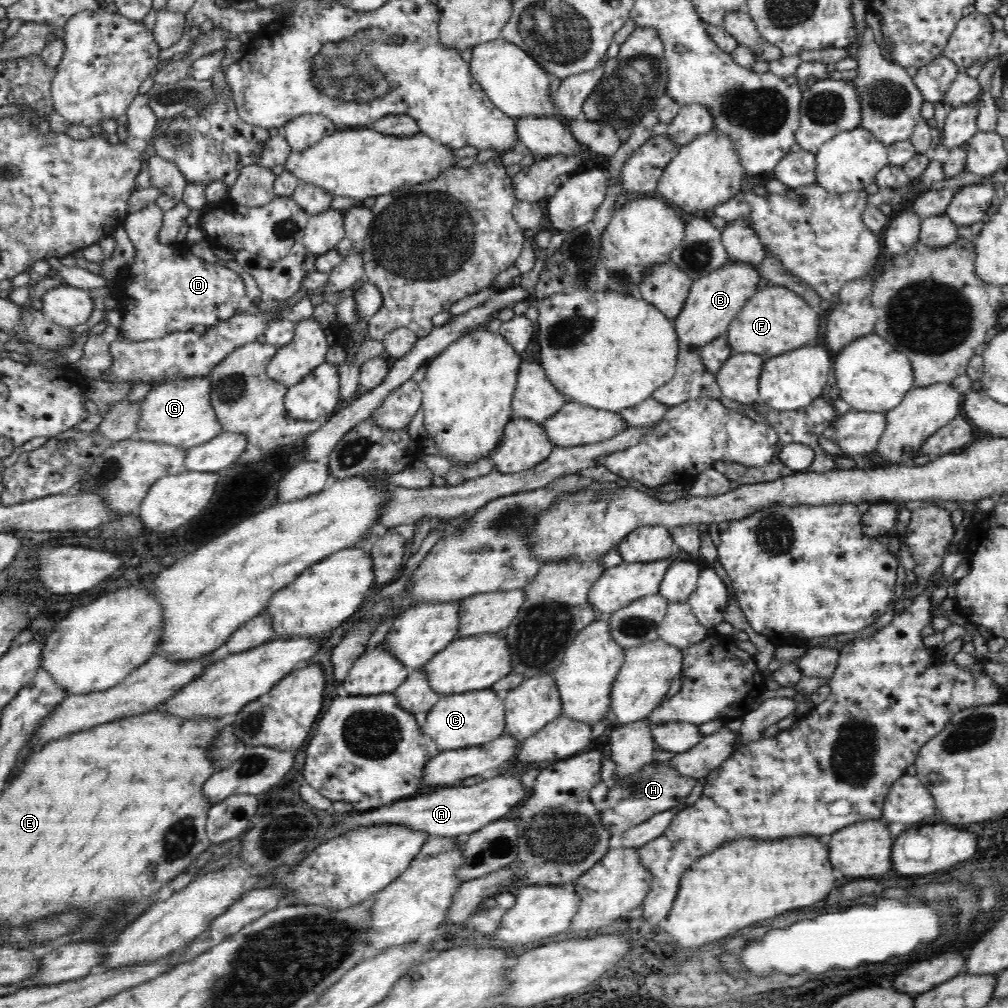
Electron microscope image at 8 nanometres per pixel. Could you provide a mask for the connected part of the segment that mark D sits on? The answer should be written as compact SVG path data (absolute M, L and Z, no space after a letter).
M155 202L145 203L136 212L127 215L123 226L129 234L135 246L135 259L131 265L125 266L118 278L124 284L123 320L119 328L120 336L125 336L131 342L146 342L146 340L160 340L172 332L192 332L195 324L203 324L207 328L216 326L219 322L228 320L239 310L240 301L246 294L244 280L234 270L210 263L198 258L191 253L190 248L186 252L174 254L166 260L158 262L158 234L160 232L164 211L156 206Z

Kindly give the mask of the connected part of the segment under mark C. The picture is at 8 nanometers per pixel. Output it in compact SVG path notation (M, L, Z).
M491 688L464 692L455 695L442 695L427 713L422 728L432 737L441 751L456 750L470 746L482 746L500 738L505 730L505 699L500 698Z

